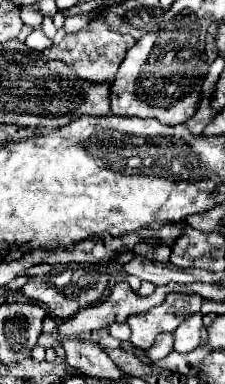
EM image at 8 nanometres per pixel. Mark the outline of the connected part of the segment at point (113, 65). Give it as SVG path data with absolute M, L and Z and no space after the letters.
M89 23L77 35L65 37L57 47L45 49L43 55L49 57L49 59L57 59L57 61L67 63L69 67L75 69L77 77L81 77L83 81L113 85L117 67L121 65L121 61L125 57L125 51L129 47L133 47L133 45L135 45L135 39L133 37L125 37L125 35L113 33L113 31L109 31L107 25L101 25L101 23Z

